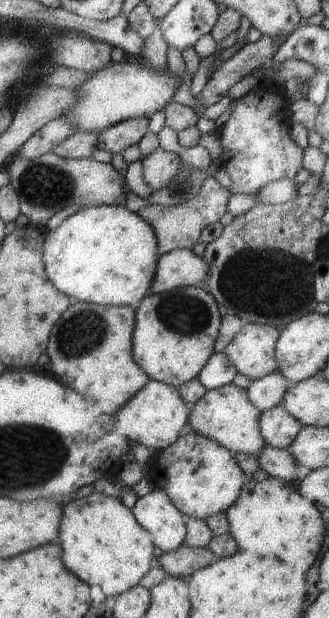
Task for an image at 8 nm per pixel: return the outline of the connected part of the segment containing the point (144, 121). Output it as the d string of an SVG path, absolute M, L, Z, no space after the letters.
M148 116L148 118L134 118L120 122L120 124L116 124L114 127L110 126L110 128L102 130L98 134L98 148L106 152L121 154L129 146L134 144L138 145L140 140L142 140L142 138L146 136L146 133L149 132L148 125L151 118L152 116Z

